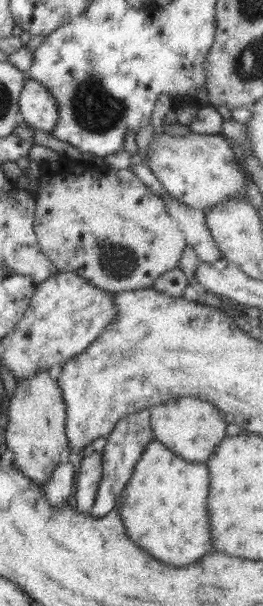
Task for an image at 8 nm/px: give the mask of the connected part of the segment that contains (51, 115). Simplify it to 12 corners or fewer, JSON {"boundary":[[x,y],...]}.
{"boundary":[[26,78],[20,117],[50,133],[58,121],[53,95]]}

